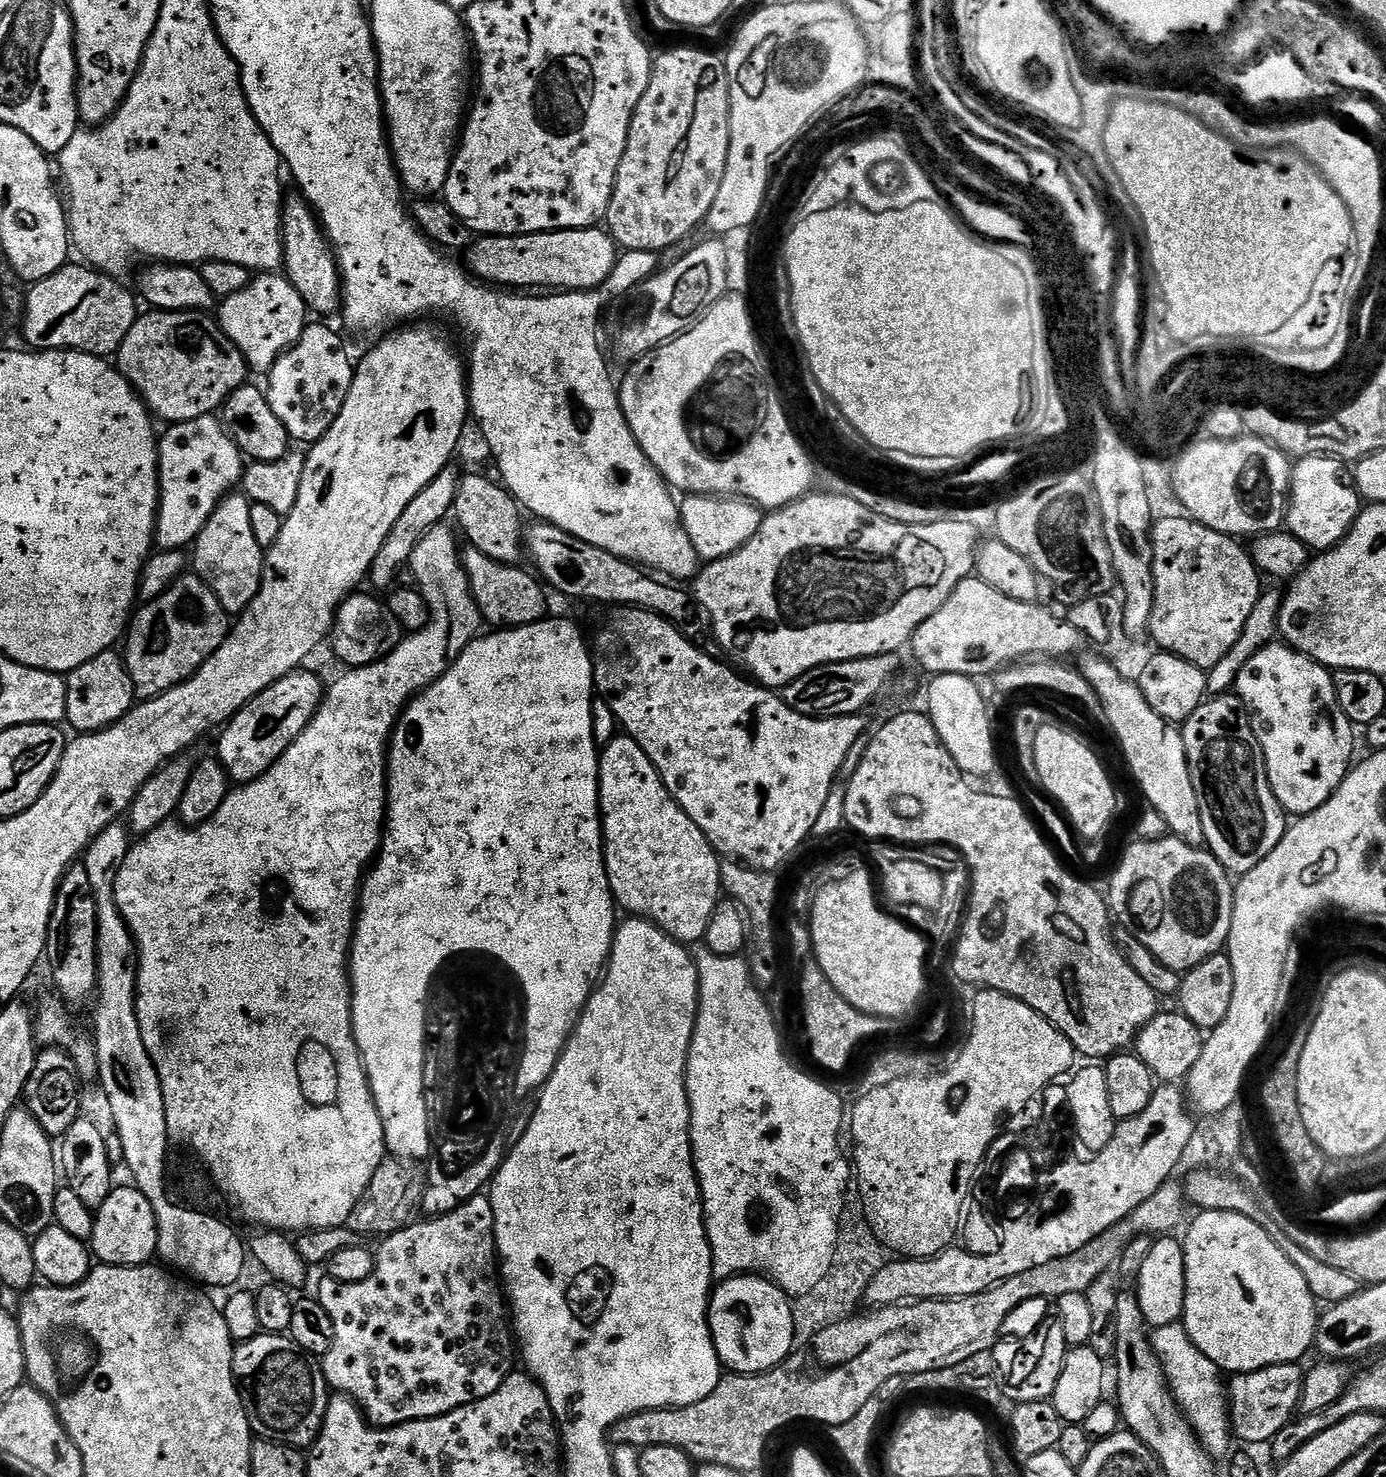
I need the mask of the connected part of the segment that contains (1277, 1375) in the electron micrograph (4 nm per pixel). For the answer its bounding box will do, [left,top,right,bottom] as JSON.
[1226,1363,1304,1445]

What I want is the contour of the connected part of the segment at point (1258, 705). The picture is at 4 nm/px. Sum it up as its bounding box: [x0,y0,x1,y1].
[1235,642,1354,818]

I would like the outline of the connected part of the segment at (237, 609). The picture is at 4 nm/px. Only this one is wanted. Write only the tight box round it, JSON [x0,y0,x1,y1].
[196,494,265,614]

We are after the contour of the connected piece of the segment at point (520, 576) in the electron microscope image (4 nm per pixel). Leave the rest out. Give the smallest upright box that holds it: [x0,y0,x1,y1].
[466,550,544,628]

